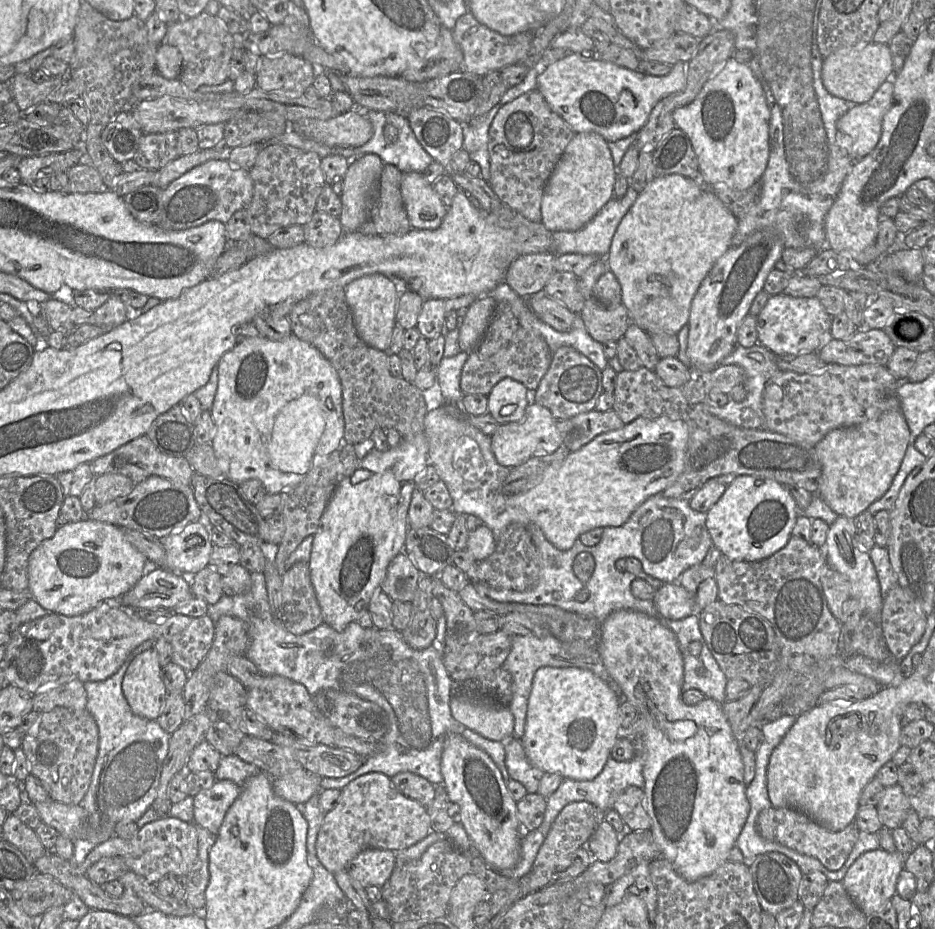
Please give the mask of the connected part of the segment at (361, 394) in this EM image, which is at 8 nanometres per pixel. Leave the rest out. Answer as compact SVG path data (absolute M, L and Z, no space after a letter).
M333 287L308 295L293 305L287 318L292 334L317 348L339 376L345 422L343 443L356 445L370 438L377 427L394 428L403 439L413 437L424 432L427 410L445 402L437 391L428 394L403 377L392 376L388 368L388 353L367 345L359 337L344 287Z

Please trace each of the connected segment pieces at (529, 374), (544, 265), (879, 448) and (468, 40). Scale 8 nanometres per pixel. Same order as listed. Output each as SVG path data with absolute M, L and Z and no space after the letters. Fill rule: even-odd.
M519 327L509 344L492 356L483 356L472 351L461 371L460 388L464 395L483 394L488 396L492 388L503 378L512 378L535 392L541 379L549 369L553 353L544 339L533 332Z
M550 252L524 254L508 267L504 283L519 296L530 297L543 290L554 271L556 255Z
M900 407L884 412L875 420L830 431L815 445L822 474L819 479L818 493L813 495L822 498L838 515L855 518L867 511L870 504L881 498L889 489L910 441L911 433Z
M470 12L457 19L451 32L455 43L463 53L463 64L459 71L481 77L492 71L501 71L506 66L520 63L526 57L534 37L534 32L501 35L481 24Z

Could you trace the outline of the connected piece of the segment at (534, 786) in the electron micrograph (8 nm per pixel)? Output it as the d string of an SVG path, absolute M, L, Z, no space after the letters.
M510 737L504 741L504 746L510 778L522 783L528 793L538 793L544 772L531 764L520 739Z

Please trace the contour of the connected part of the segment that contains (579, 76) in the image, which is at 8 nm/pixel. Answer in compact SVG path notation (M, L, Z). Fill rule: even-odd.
M571 54L538 74L537 90L575 133L592 131L606 141L616 141L638 133L660 99L682 91L686 86L687 71L688 62L678 61L668 74L654 76L598 58Z

